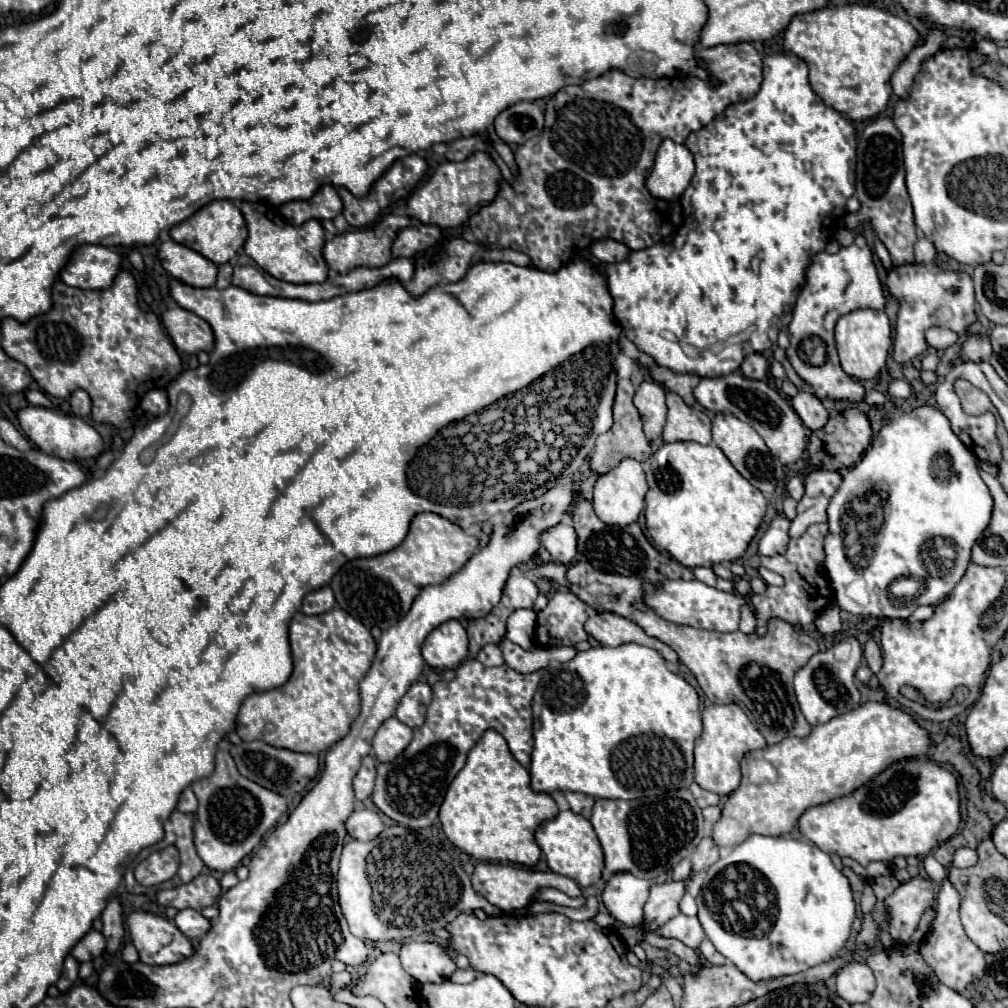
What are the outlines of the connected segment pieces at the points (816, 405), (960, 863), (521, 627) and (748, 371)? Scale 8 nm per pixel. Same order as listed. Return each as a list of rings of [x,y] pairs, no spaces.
[[[798,393],[792,399],[792,407],[794,411],[800,415],[800,419],[804,421],[804,425],[812,431],[818,431],[826,425],[828,421],[828,411],[822,405],[822,401],[818,401],[812,393]]]
[[[964,847],[964,849],[958,849],[958,851],[954,853],[952,865],[956,865],[956,867],[972,867],[972,865],[974,865],[974,859],[978,859],[978,857],[976,857],[976,851]]]
[[[518,609],[508,619],[508,633],[506,637],[520,645],[522,649],[528,649],[528,643],[534,643],[534,627],[536,627],[536,613],[532,609]]]
[[[754,353],[754,355],[748,355],[740,367],[740,373],[748,379],[766,379],[768,375],[768,361],[760,355],[760,353]]]

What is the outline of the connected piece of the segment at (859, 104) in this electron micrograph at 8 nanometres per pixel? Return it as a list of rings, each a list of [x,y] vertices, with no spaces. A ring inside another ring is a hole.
[[[844,5],[844,7],[824,7],[820,11],[796,15],[786,29],[784,49],[808,63],[810,85],[828,107],[834,107],[852,121],[868,121],[888,107],[892,95],[890,77],[904,61],[904,57],[918,45],[918,41],[920,41],[918,31],[908,21],[888,11],[866,5]]]

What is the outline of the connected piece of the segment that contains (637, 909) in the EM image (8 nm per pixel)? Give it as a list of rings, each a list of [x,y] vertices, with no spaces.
[[[618,873],[604,883],[602,903],[616,921],[624,925],[638,925],[642,923],[642,907],[652,883],[662,883],[662,877],[646,881],[632,877],[630,873]]]

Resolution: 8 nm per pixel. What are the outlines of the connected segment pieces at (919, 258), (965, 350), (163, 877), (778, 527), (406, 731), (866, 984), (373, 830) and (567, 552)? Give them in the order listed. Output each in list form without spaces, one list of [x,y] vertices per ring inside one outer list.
[[[918,239],[914,243],[914,263],[932,263],[936,257],[934,245],[928,239]]]
[[[970,335],[960,349],[960,359],[962,361],[974,361],[974,363],[988,361],[990,351],[992,351],[990,339],[986,335]]]
[[[166,847],[162,851],[152,853],[148,859],[144,859],[134,875],[140,885],[160,885],[168,879],[172,879],[178,871],[178,849]]]
[[[776,515],[774,521],[770,523],[768,531],[760,539],[758,553],[760,555],[774,555],[774,553],[782,555],[782,553],[786,553],[786,547],[790,541],[788,529],[790,529],[790,519],[786,519],[784,515]]]
[[[396,717],[386,719],[374,735],[374,755],[378,761],[390,761],[398,757],[410,743],[412,729],[400,723]]]
[[[850,961],[836,973],[836,991],[848,1003],[864,1003],[876,987],[874,973],[866,963]]]
[[[356,809],[346,821],[346,829],[348,829],[350,837],[370,841],[382,833],[384,825],[382,825],[378,813],[370,811],[370,809]]]
[[[564,517],[558,525],[540,533],[540,545],[552,555],[552,561],[572,563],[576,555],[576,535],[568,517]]]

